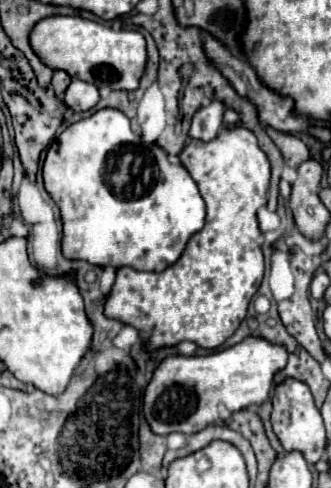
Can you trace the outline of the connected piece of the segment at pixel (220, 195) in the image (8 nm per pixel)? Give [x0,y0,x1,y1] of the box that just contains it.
[104,123,272,349]

